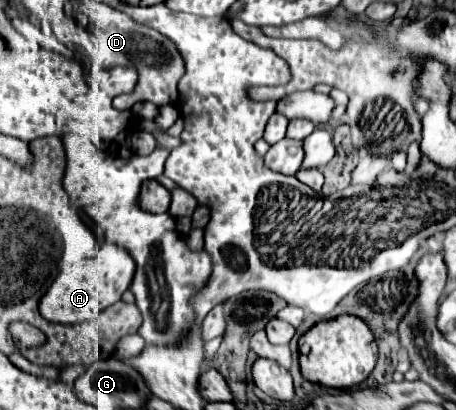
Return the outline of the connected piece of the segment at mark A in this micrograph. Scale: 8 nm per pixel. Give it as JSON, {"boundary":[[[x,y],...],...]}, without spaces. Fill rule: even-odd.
{"boundary":[[[105,243],[99,249],[97,257],[85,259],[79,265],[75,265],[71,271],[65,269],[57,275],[53,285],[47,289],[45,297],[41,297],[39,311],[43,313],[45,319],[49,319],[53,323],[65,323],[65,325],[97,319],[105,307],[117,303],[121,299],[121,295],[127,289],[127,283],[131,283],[133,275],[135,275],[135,261],[131,259],[131,255],[119,245]]]}

